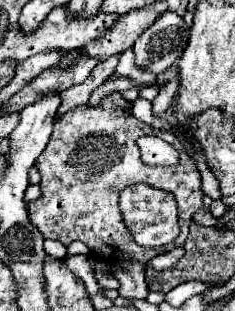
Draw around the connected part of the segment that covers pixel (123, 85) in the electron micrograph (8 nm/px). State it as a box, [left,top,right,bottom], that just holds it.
[87,73,163,105]

